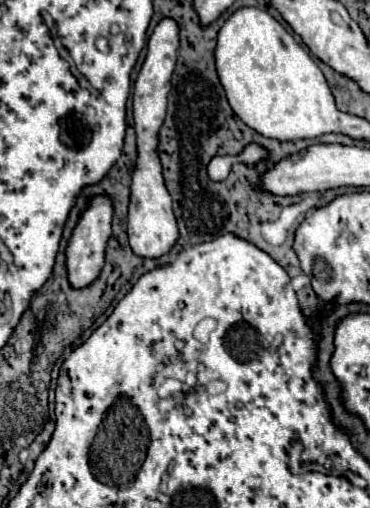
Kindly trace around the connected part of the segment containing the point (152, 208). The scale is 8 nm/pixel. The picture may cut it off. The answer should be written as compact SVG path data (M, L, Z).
M162 19L148 39L146 61L134 85L134 123L136 123L136 167L130 185L128 209L128 239L130 247L140 257L160 257L170 251L178 239L176 217L172 213L172 199L162 179L162 163L158 157L158 131L166 117L166 95L170 91L170 77L178 53L178 25L172 19Z

